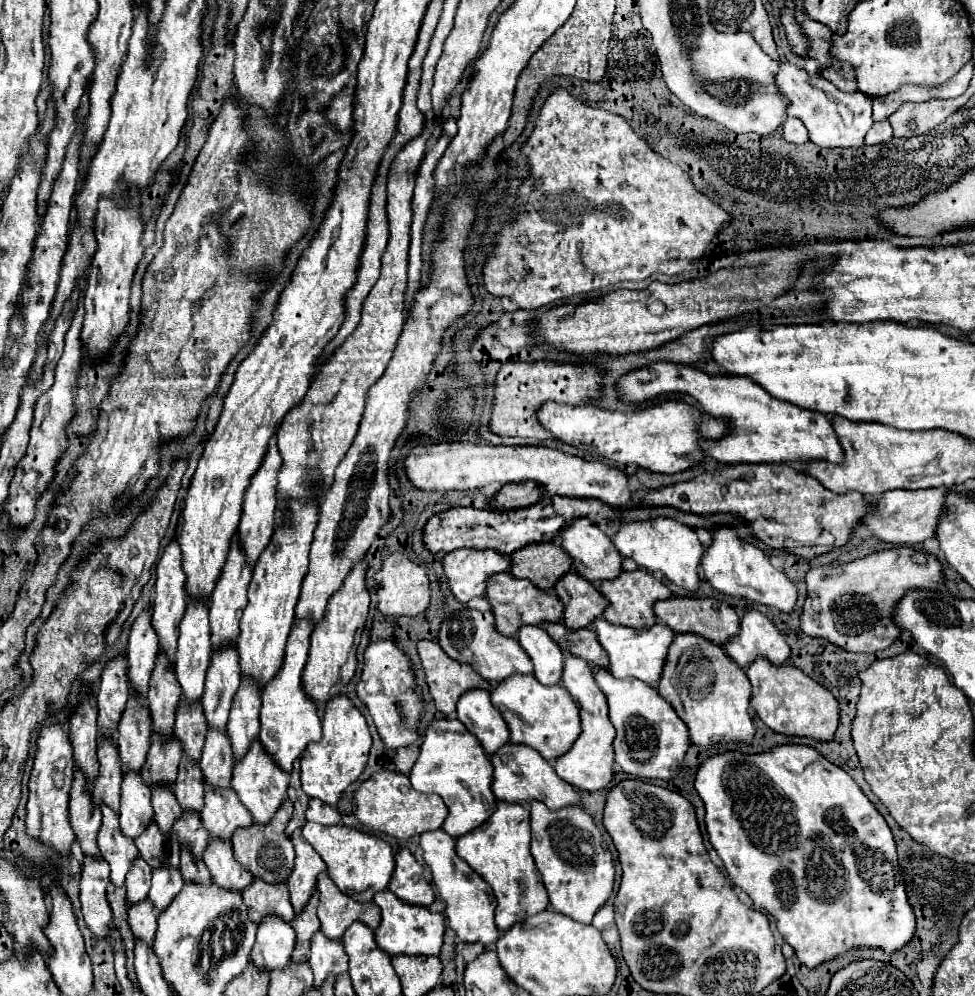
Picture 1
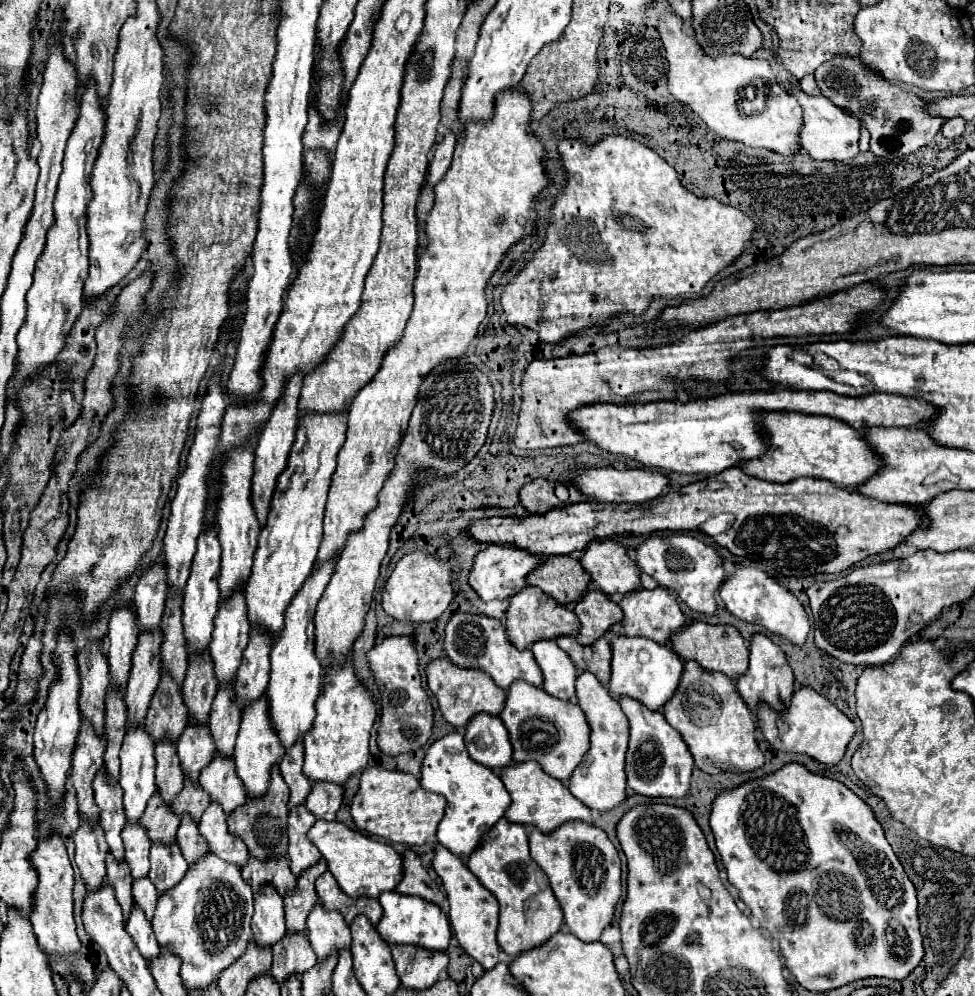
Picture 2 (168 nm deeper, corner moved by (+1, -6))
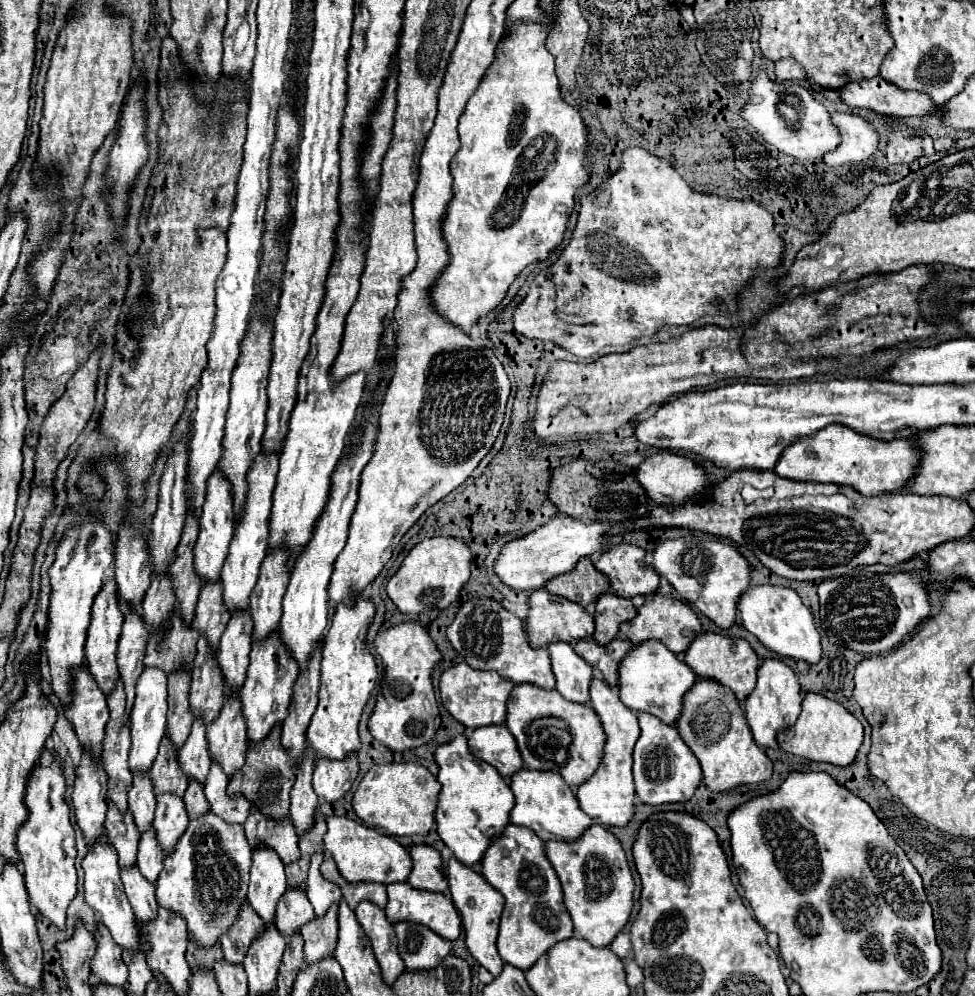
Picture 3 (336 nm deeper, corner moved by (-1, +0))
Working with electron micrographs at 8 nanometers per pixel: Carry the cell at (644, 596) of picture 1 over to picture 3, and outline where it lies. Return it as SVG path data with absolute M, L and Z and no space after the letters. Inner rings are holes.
M653 594L645 600L645 604L637 610L637 616L631 622L625 622L621 626L621 634L633 644L637 646L639 642L647 642L647 640L659 640L663 642L673 654L681 654L689 648L689 644L695 640L695 636L699 636L703 632L701 622L697 618L697 614L683 604L677 598L665 598L661 594Z

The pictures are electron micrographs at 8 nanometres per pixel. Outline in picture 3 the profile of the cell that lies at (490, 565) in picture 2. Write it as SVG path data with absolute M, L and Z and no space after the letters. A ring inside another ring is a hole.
M561 514L547 522L545 526L505 544L495 562L495 572L513 590L543 588L547 580L571 572L579 558L603 552L603 542L609 538L609 530L611 524L607 522L585 522Z

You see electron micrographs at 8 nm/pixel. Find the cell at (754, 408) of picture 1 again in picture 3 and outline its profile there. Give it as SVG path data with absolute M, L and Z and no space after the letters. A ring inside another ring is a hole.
M833 424L825 430L799 438L795 444L787 446L781 454L781 460L775 466L775 472L789 480L813 480L823 484L839 484L855 488L863 496L881 496L891 494L905 488L917 470L923 452L919 442L913 440L893 440L881 442L873 438L865 438L845 426Z

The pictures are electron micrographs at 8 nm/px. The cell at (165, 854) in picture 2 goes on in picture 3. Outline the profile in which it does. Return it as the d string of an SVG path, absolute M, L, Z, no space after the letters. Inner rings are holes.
M159 794L153 828L157 830L157 840L165 854L175 848L175 842L181 838L187 824L189 816L183 798L177 798L177 794Z

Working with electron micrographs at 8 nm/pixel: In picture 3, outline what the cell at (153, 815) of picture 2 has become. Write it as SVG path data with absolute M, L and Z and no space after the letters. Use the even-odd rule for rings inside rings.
M167 738L161 740L159 754L153 760L149 776L153 778L155 794L173 792L173 794L183 796L187 790L189 778L185 778L185 774L181 774L181 766L177 762L177 750L173 750L173 742L169 742Z

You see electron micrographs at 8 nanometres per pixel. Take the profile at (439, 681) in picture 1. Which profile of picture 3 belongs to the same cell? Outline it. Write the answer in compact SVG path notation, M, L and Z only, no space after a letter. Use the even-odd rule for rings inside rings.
M461 662L453 668L445 670L439 680L441 690L441 702L451 712L455 720L459 720L465 728L479 728L479 726L491 726L491 724L503 724L507 718L507 698L513 690L513 682L503 678L497 672L485 672L475 670L469 664Z

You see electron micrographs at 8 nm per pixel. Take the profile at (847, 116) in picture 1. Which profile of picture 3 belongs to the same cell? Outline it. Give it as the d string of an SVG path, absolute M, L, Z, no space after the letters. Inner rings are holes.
M833 114L833 124L841 132L841 146L825 154L827 166L843 166L847 162L863 162L879 152L879 134L861 116L855 114Z

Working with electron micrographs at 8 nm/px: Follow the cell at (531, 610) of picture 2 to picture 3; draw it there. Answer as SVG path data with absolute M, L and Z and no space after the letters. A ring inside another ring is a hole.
M539 588L529 598L529 618L527 618L527 636L533 648L547 648L549 642L577 642L591 638L595 632L593 616L579 604L565 600L561 596L549 594L545 588Z

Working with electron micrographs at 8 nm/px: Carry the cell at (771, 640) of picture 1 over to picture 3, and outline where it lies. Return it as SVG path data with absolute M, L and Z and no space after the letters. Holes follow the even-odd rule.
M765 660L763 666L757 672L757 686L755 690L747 696L743 710L745 718L749 722L753 740L759 748L779 748L777 744L777 734L791 728L801 712L801 686L797 682L795 672L783 664L781 660Z

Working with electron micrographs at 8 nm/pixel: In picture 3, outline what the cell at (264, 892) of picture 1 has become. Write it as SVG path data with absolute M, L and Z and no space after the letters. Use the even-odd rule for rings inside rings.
M251 810L245 822L245 834L253 848L265 844L273 848L285 864L291 864L299 858L297 832L293 830L293 822L289 822L287 816L281 822L273 822L273 818L265 818L265 814L259 810Z

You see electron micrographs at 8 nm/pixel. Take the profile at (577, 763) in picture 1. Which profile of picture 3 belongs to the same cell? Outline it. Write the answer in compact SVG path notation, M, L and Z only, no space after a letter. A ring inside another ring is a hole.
M595 678L591 682L591 706L601 718L601 724L607 734L607 744L605 744L605 756L597 768L597 772L583 782L575 794L579 800L581 810L597 818L603 826L627 826L635 814L635 784L633 784L633 746L639 738L639 724L637 724L637 712L629 710L621 700L619 694L609 688L603 680Z

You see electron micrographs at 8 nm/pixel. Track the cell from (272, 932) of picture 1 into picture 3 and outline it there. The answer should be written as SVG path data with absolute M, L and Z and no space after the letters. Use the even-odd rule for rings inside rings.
M257 846L253 850L253 864L251 864L251 882L247 892L247 902L257 910L257 914L271 922L275 918L275 908L279 898L285 892L285 864L269 846Z

